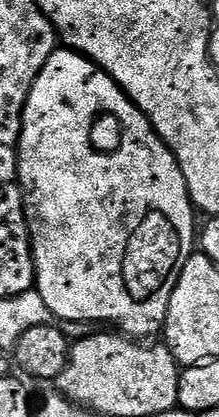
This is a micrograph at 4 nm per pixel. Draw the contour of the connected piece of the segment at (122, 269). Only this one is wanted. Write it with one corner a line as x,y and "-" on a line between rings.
67,47
57,48
50,55
46,67
38,75
30,95
26,99
20,147
16,159
16,172
20,187
24,190
24,217
28,221
28,236
32,238
32,259
36,263
36,284
34,289
56,319
63,321
80,321
95,323
105,321
105,326
115,327
121,334
133,339
152,339
164,328
164,320
170,307
170,295
182,275
182,267
192,258
198,245
197,210
188,195
186,179
176,162
176,156
168,150
163,139
152,130
152,125
140,108
131,101
117,85
113,77
101,71
93,61
82,53

